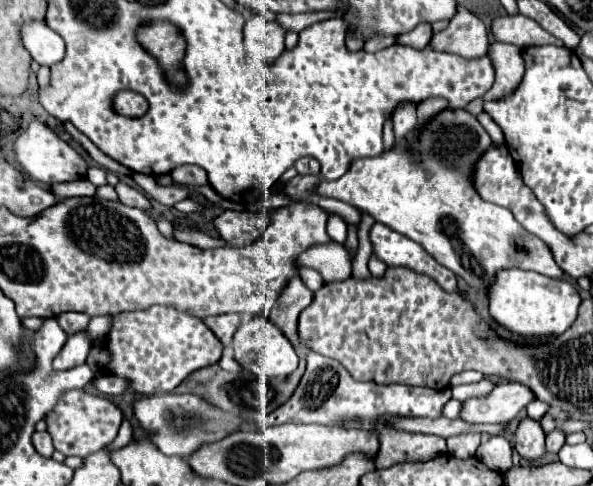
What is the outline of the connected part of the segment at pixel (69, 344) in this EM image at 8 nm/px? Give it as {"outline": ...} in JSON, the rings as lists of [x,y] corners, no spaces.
{"outline":[[[85,330],[77,332],[77,334],[71,334],[67,338],[65,346],[61,348],[61,352],[57,354],[57,358],[53,360],[53,368],[57,368],[57,370],[69,370],[69,368],[85,364],[91,348],[93,348],[91,336]]]}

